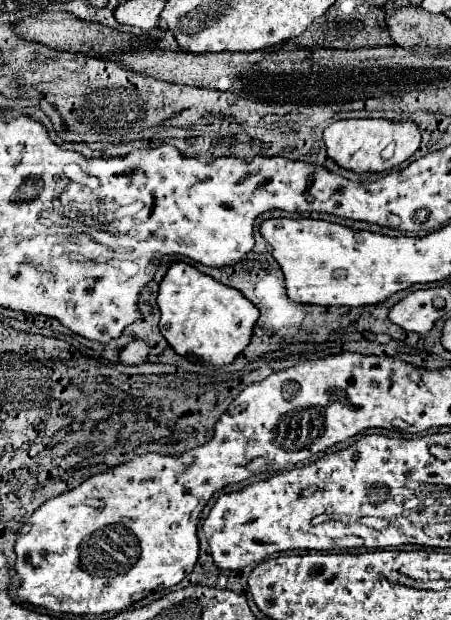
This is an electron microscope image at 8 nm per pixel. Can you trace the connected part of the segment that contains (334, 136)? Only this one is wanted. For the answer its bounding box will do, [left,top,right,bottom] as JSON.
[324,119,420,173]

